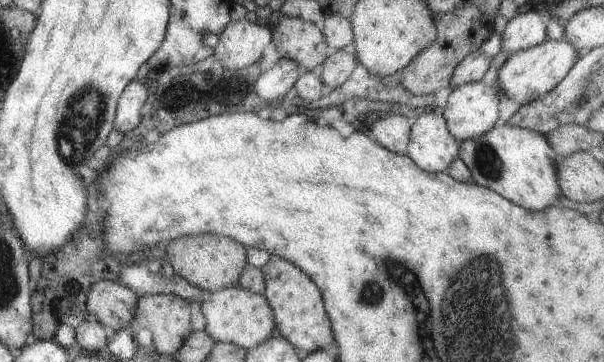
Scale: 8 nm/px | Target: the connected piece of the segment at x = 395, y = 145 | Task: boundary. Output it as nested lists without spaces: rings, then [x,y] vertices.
[[[388,114],[380,118],[369,128],[372,136],[377,139],[381,146],[388,148],[397,154],[406,154],[410,141],[410,126],[413,120],[400,114]]]

